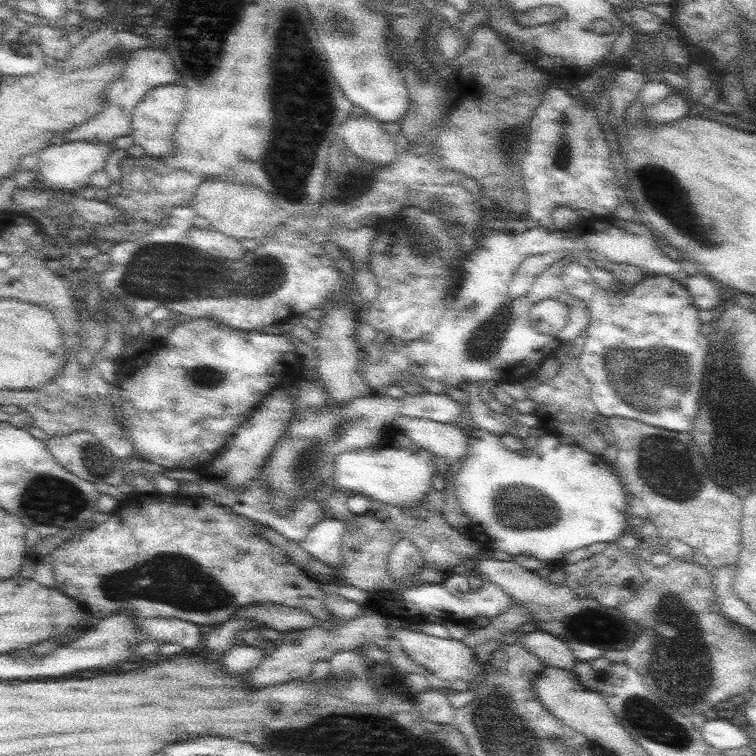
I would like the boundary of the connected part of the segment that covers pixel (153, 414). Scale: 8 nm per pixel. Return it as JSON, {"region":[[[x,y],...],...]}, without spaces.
{"region":[[[200,318],[200,320],[180,323],[172,329],[168,337],[150,343],[136,358],[132,358],[130,362],[124,362],[124,366],[118,370],[118,377],[115,376],[114,385],[119,390],[122,401],[124,401],[121,405],[122,418],[124,418],[123,426],[128,430],[128,436],[135,446],[134,453],[138,454],[141,459],[159,464],[167,470],[190,470],[196,464],[200,464],[204,460],[211,462],[215,456],[218,456],[220,451],[226,446],[226,443],[230,443],[231,439],[234,439],[234,434],[237,434],[238,428],[242,426],[242,422],[250,419],[250,416],[254,413],[254,409],[258,408],[262,400],[270,392],[280,389],[284,385],[286,377],[289,378],[289,382],[292,384],[294,382],[301,382],[306,376],[304,369],[302,358],[297,353],[297,347],[287,336],[268,333],[260,334],[260,332],[242,332],[242,330],[234,330],[230,326],[222,326],[216,320]]]}

